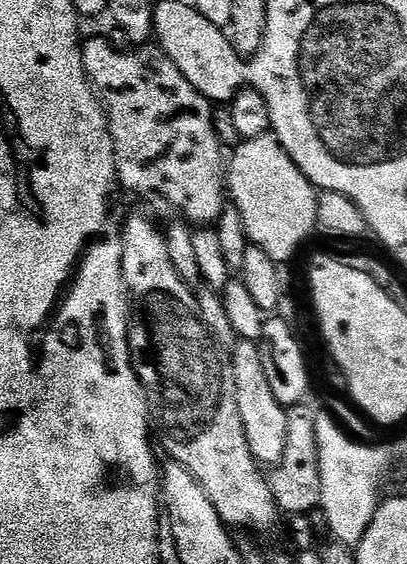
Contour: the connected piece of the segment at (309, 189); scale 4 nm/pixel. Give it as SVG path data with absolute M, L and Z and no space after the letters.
M266 134L250 140L241 140L234 150L233 157L227 160L227 192L231 203L243 214L243 226L250 241L262 248L272 260L284 262L297 252L297 247L317 228L318 189L301 173L299 166L283 150L276 136Z

